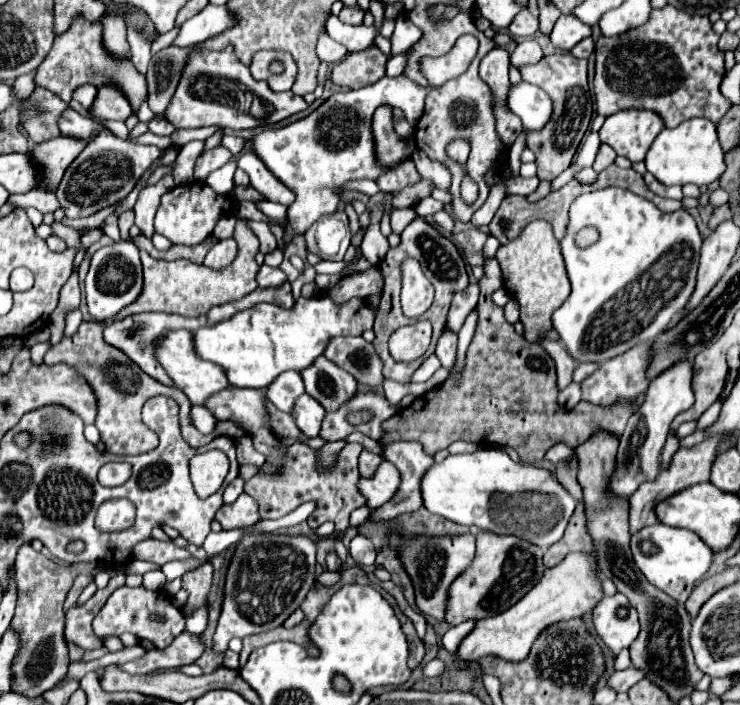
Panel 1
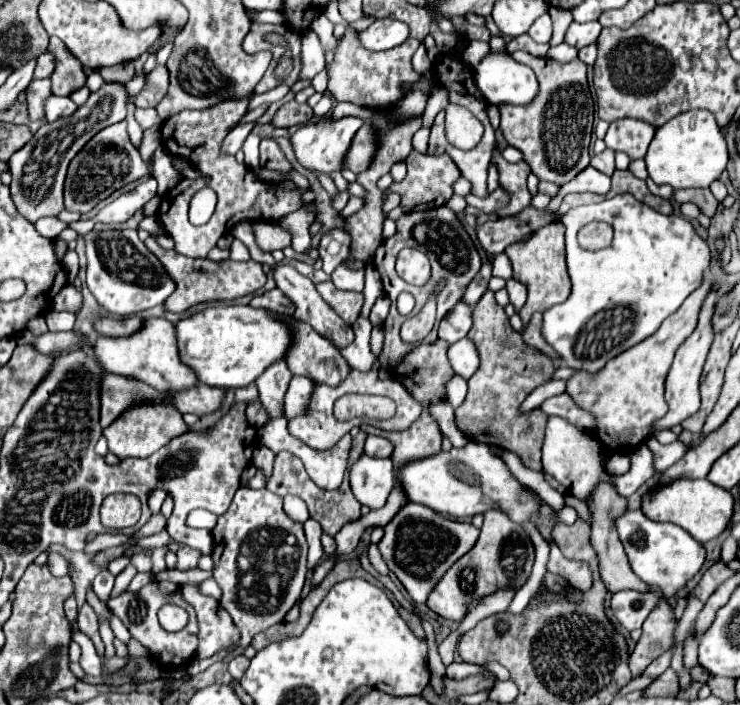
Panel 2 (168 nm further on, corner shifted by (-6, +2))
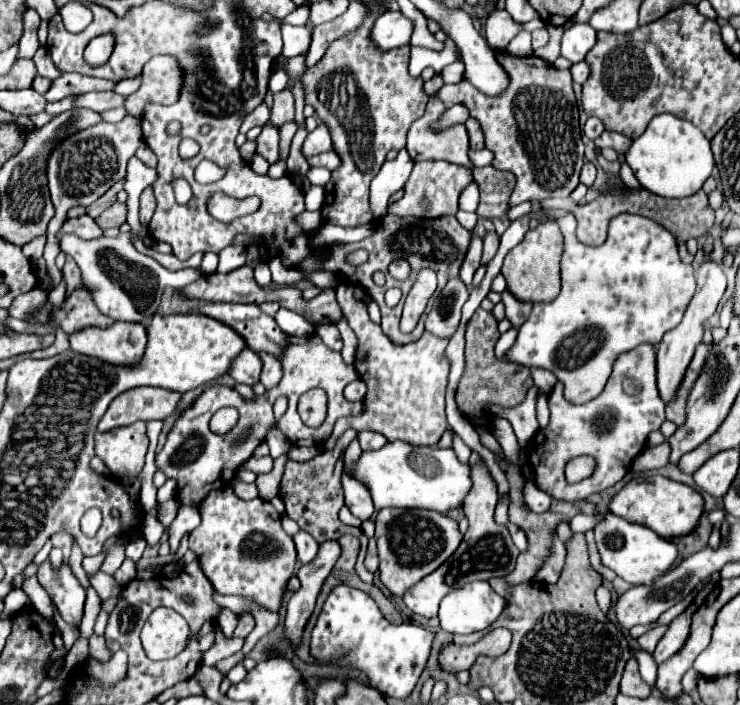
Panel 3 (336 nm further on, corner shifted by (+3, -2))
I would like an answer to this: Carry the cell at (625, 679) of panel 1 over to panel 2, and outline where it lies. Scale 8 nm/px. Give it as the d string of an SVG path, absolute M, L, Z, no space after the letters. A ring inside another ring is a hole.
M664 653L664 655L660 655L658 659L654 659L646 669L644 669L644 677L660 677L666 669L668 669L668 665L670 665L670 657L672 657L672 653Z

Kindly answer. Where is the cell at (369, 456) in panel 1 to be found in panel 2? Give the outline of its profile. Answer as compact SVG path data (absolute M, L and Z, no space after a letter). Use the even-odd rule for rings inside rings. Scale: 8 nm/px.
M368 435L366 439L366 445L364 445L364 453L368 457L390 457L392 453L392 443L384 437L374 437L374 435Z

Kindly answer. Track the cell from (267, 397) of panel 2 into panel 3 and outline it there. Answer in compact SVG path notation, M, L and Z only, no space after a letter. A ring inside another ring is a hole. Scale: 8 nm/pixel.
M243 349L229 367L229 375L237 381L237 383L245 383L245 385L253 385L259 381L261 375L261 359L251 351L251 349Z

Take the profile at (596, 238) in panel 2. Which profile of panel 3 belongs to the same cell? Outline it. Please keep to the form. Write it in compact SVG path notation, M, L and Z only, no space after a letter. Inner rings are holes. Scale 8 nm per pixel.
M619 183L619 185L611 185L609 189L605 189L597 199L585 203L585 205L577 205L573 199L565 199L567 207L563 211L569 211L575 215L577 219L577 237L579 241L583 241L585 245L601 245L607 239L607 227L609 221L621 213L637 213L637 215L645 215L653 221L657 221L659 225L663 225L669 233L673 233L673 237L679 243L685 243L687 239L699 239L701 235L705 235L715 221L715 211L707 201L707 193L703 189L699 189L695 195L691 197L683 197L683 199L665 199L665 197L657 197L645 189L629 189L627 185Z

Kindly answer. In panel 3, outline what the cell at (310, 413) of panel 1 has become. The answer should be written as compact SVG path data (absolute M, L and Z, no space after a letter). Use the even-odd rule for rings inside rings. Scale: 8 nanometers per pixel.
M257 351L257 355L259 355L261 361L263 361L261 383L263 383L267 389L271 389L271 387L277 385L277 381L281 379L281 363L279 363L273 355L269 355L269 353L265 353L265 351Z

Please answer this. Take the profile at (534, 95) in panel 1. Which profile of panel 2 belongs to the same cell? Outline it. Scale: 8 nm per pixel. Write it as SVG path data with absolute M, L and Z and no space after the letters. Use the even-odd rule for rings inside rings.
M490 53L482 59L480 65L474 67L474 79L478 79L478 87L484 97L492 103L510 103L510 105L530 105L538 95L538 79L534 71L518 61L514 61L508 53Z

